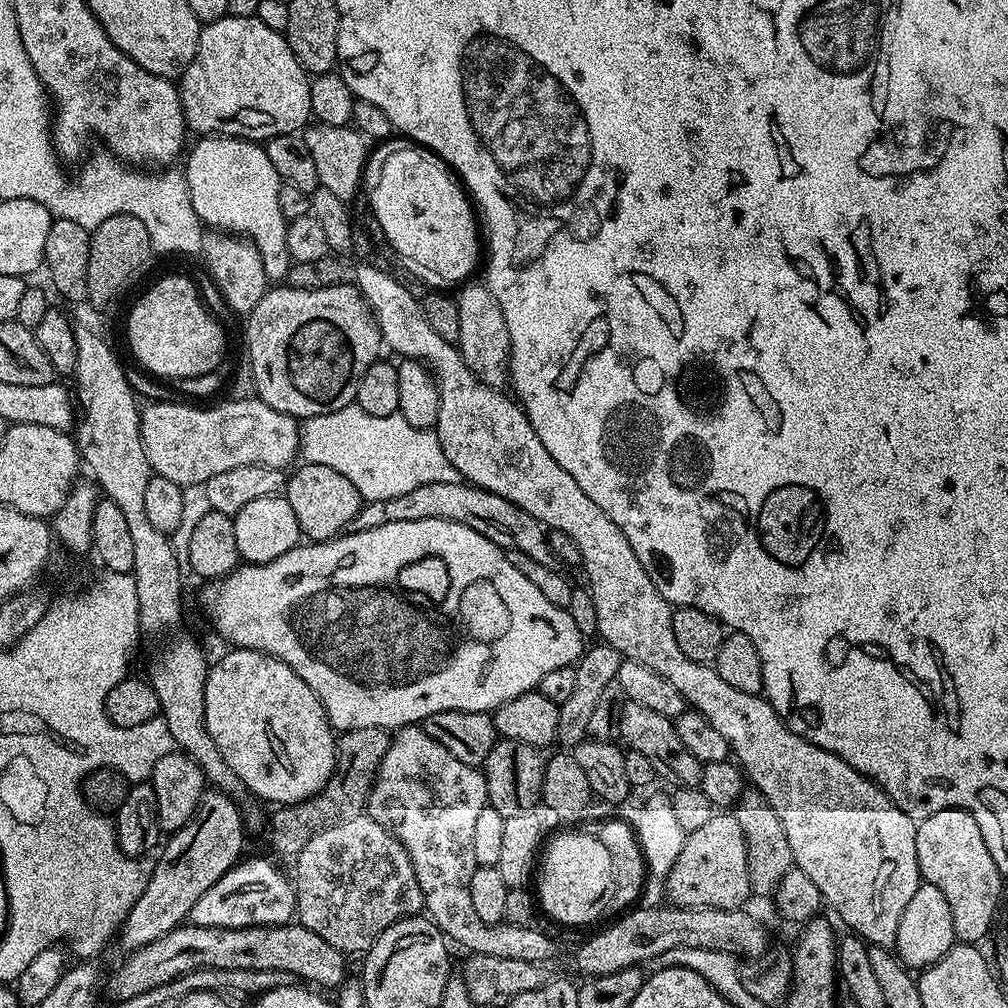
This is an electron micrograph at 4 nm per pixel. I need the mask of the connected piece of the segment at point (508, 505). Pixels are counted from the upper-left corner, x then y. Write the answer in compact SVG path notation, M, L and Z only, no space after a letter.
M463 479L458 482L431 482L388 501L361 503L358 514L354 514L354 518L348 523L347 531L378 530L378 526L386 526L390 522L422 522L422 518L438 518L470 526L470 530L478 530L482 538L490 538L490 542L494 542L499 548L530 554L534 562L542 562L542 566L547 568L557 563L556 556L550 550L548 532L539 520L526 514L526 510L514 506L514 502L490 490L482 490Z

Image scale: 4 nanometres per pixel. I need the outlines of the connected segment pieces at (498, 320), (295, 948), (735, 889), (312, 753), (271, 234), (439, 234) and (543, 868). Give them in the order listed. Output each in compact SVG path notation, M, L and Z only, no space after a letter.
M487 283L463 285L454 299L458 308L458 338L454 342L460 349L466 366L483 384L500 390L508 380L508 351L510 350L510 334L506 330L506 318L502 318L502 306L498 306L498 298L488 289Z
M185 922L179 928L162 934L162 938L129 951L125 956L128 957L109 976L107 973L102 984L103 995L108 995L113 1002L146 994L199 968L285 972L297 981L311 982L320 990L328 990L324 988L335 990L346 979L345 953L330 946L330 942L314 934L314 930L306 930L306 926L302 926L299 922L249 928L219 928Z
M713 814L710 822L687 833L682 854L678 854L678 858L672 863L666 883L668 896L672 899L669 901L677 908L743 909L753 891L750 886L746 838L735 815Z
M232 648L217 664L215 661L209 667L208 677L204 683L204 694L206 696L206 730L210 730L210 738L214 738L214 746L218 746L226 766L230 766L230 770L234 770L234 774L238 774L238 778L253 797L261 796L262 799L269 800L272 806L297 804L314 794L318 794L322 790L322 786L326 786L326 782L336 770L336 741L338 736L332 723L328 720L322 702L314 694L314 690L310 690L310 686L306 686L306 682L302 682L302 678L298 678L298 674L294 674L294 670L290 670L290 666L286 666L286 662L273 656L267 656L265 652L255 652L249 648Z
M205 136L197 139L197 144L187 153L188 165L182 168L194 214L198 214L200 223L212 230L235 234L250 240L260 252L262 266L269 281L280 282L287 277L293 260L288 253L286 234L289 221L285 220L278 206L278 190L282 183L280 176L270 166L270 158L263 147L255 140L241 140L239 136Z
M389 138L377 143L364 163L362 192L368 195L371 215L376 216L378 226L382 226L383 239L388 240L398 255L405 256L410 263L425 268L440 280L464 282L471 277L468 275L475 270L476 259L482 256L482 240L476 237L478 216L457 177L432 149L407 138Z
M560 832L547 841L538 868L538 904L560 924L588 924L600 916L612 895L610 854L600 839L589 832Z

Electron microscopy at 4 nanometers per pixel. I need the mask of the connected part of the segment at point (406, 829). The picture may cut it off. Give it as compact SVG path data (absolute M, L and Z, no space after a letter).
M409 726L407 728L395 729L394 735L388 741L388 749L382 758L382 762L376 771L376 781L372 783L372 789L368 795L367 815L373 816L380 825L388 832L393 832L398 838L398 842L402 842L402 846L406 850L406 854L410 854L410 862L414 866L414 874L418 878L418 886L422 890L422 898L424 899L423 911L430 917L432 923L439 926L441 932L453 945L461 944L467 951L472 954L490 954L494 958L522 958L522 962L548 962L552 956L552 940L544 932L539 932L533 926L525 926L523 924L510 924L501 922L499 924L487 924L482 922L482 918L478 918L478 913L474 910L474 902L470 902L470 878L474 874L474 870L478 867L474 858L474 825L478 819L478 813L488 804L488 791L486 790L486 782L484 781L483 771L479 767L467 764L466 762L458 762L458 758L454 758L454 754L450 754L450 750L446 750L446 746L442 746L438 742L434 742L434 738L430 738L430 734L426 734L426 730L422 726Z

